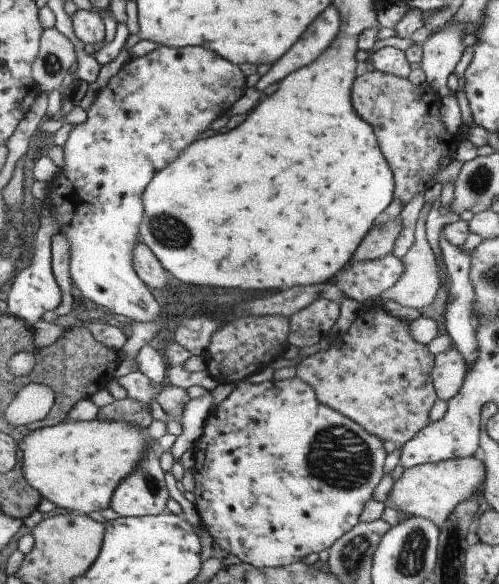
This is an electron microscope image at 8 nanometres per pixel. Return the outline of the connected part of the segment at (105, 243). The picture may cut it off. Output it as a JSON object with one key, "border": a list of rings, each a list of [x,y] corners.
{"border":[[[161,46],[139,58],[128,59],[119,72],[112,76],[110,81],[95,95],[91,106],[86,110],[87,115],[90,115],[90,119],[87,119],[83,124],[74,126],[68,141],[63,147],[64,169],[56,178],[56,181],[51,182],[46,202],[52,205],[54,217],[56,217],[56,221],[60,221],[60,232],[65,235],[70,243],[70,278],[83,296],[98,304],[102,310],[113,311],[133,321],[143,323],[160,320],[160,313],[162,313],[162,308],[164,307],[160,306],[158,299],[154,297],[154,293],[148,289],[149,285],[144,283],[144,280],[139,276],[139,272],[135,268],[135,248],[142,240],[140,231],[142,230],[143,222],[146,220],[147,213],[147,211],[144,211],[144,191],[147,190],[147,187],[151,185],[151,182],[160,171],[166,169],[170,163],[174,163],[183,154],[184,149],[188,149],[204,131],[210,129],[210,125],[218,117],[222,117],[244,95],[244,90],[247,88],[246,77],[241,65],[224,59],[223,56],[218,55],[211,48],[188,46],[186,49],[181,50],[172,46]]]}

